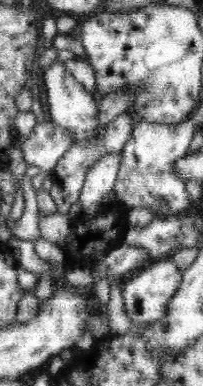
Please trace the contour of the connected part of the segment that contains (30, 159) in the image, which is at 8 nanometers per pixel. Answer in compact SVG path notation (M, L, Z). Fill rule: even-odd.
M52 121L37 124L31 135L20 145L25 163L39 167L41 173L51 172L57 161L73 145L66 129Z

